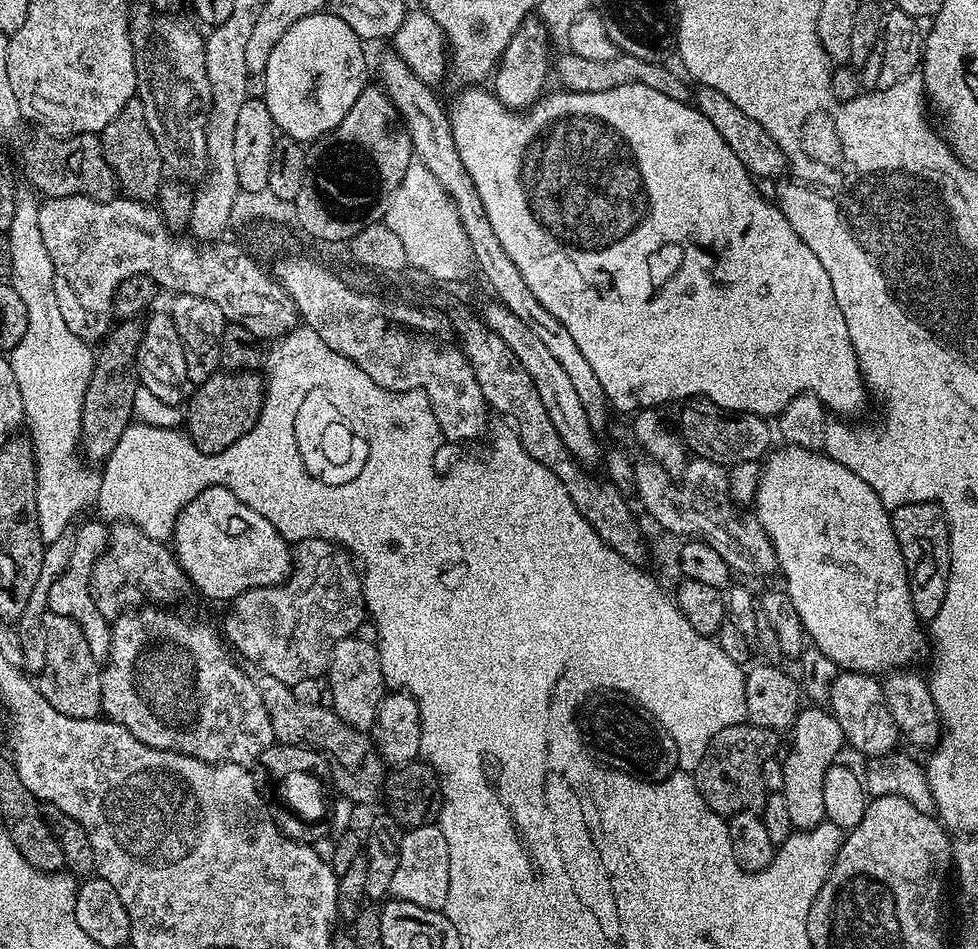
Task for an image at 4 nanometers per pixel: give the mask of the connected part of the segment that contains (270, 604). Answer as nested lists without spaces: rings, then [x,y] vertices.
[[[302,540],[295,545],[292,571],[283,584],[246,590],[227,608],[223,639],[240,651],[253,669],[297,686],[303,680],[323,677],[336,643],[361,631],[360,623],[366,620],[364,581],[353,557],[339,544]]]

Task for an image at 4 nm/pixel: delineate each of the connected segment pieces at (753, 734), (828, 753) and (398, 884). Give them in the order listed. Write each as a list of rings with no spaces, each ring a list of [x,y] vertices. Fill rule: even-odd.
[[[743,722],[719,731],[709,742],[705,757],[694,775],[702,798],[719,816],[727,818],[739,812],[759,813],[763,809],[766,791],[762,766],[777,755],[776,736],[773,729]]]
[[[806,706],[801,709],[799,715],[792,727],[792,744],[787,756],[783,757],[782,764],[784,770],[784,786],[782,788],[783,797],[786,798],[786,806],[788,807],[790,822],[793,829],[804,831],[810,828],[816,828],[817,825],[823,823],[825,806],[823,805],[822,787],[826,778],[826,771],[830,765],[837,761],[837,756],[845,745],[844,735],[841,726],[833,718],[831,711],[820,706]]]
[[[425,822],[405,831],[390,893],[397,900],[414,902],[414,906],[437,910],[446,906],[446,894],[450,894],[450,850],[446,846],[446,834],[435,823]]]

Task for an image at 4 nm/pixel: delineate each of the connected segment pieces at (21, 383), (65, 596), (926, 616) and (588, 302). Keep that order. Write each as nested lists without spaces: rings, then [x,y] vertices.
[[[20,190],[16,194],[14,206],[14,222],[10,222],[8,245],[12,259],[12,275],[10,283],[18,294],[22,294],[22,302],[26,302],[26,335],[22,342],[10,353],[14,382],[18,382],[18,390],[22,394],[24,419],[29,428],[32,442],[32,453],[36,459],[36,505],[38,506],[38,526],[40,536],[45,545],[54,542],[63,535],[67,524],[79,514],[83,508],[92,508],[96,496],[100,492],[100,472],[91,472],[89,465],[82,459],[80,448],[80,411],[86,394],[86,386],[90,382],[94,352],[89,341],[78,338],[78,334],[70,334],[70,326],[62,319],[62,310],[58,310],[58,298],[54,294],[54,278],[56,271],[50,262],[50,254],[46,254],[46,242],[42,242],[42,230],[38,230],[38,210],[41,201],[32,190]]]
[[[99,519],[96,520],[88,520],[80,529],[75,530],[72,537],[73,549],[70,550],[69,564],[50,586],[47,611],[51,614],[62,614],[66,618],[78,622],[82,634],[86,634],[86,642],[90,642],[90,654],[94,654],[97,662],[104,662],[108,659],[112,631],[109,617],[101,614],[94,606],[92,571],[96,560],[108,546],[110,528],[107,523],[101,522]]]
[[[934,503],[903,504],[891,509],[890,515],[894,538],[898,538],[898,546],[906,562],[912,605],[921,621],[930,622],[938,614],[938,610],[942,610],[952,565],[948,541],[948,519],[944,509]]]
[[[627,84],[618,86],[614,90],[598,90],[598,94],[582,94],[567,90],[549,91],[541,96],[532,107],[513,110],[507,108],[491,91],[483,92],[480,88],[483,87],[465,87],[463,89],[465,92],[453,102],[452,110],[450,106],[450,123],[454,146],[458,146],[458,158],[462,158],[462,166],[466,166],[466,170],[470,170],[470,178],[474,178],[474,186],[478,186],[478,194],[482,194],[482,202],[486,206],[486,218],[490,218],[490,226],[494,226],[494,234],[498,234],[498,242],[502,242],[502,250],[506,250],[506,254],[510,254],[510,262],[514,262],[514,266],[518,266],[518,274],[522,274],[522,278],[525,280],[526,286],[530,286],[534,298],[538,298],[538,302],[542,302],[542,306],[546,306],[546,310],[550,310],[550,314],[554,314],[554,318],[558,318],[558,322],[562,322],[566,326],[566,330],[570,330],[575,344],[578,345],[578,350],[582,350],[582,358],[586,358],[586,362],[590,362],[590,367],[594,370],[594,375],[598,377],[598,382],[602,382],[602,390],[606,394],[609,405],[615,411],[617,408],[620,412],[635,414],[641,408],[659,409],[660,404],[668,404],[671,400],[688,402],[693,398],[706,398],[707,403],[716,404],[726,412],[749,412],[755,416],[776,418],[794,397],[808,393],[818,397],[829,413],[841,412],[844,415],[841,417],[844,418],[852,418],[848,416],[854,415],[863,406],[866,385],[864,377],[860,374],[860,363],[856,361],[854,346],[850,342],[850,330],[846,330],[846,318],[842,318],[842,310],[834,298],[834,286],[830,286],[830,278],[826,274],[826,269],[822,267],[822,262],[818,262],[818,254],[814,254],[814,250],[810,250],[810,246],[806,246],[806,242],[802,242],[802,238],[798,238],[798,234],[794,234],[794,226],[790,226],[790,222],[786,222],[786,214],[782,214],[782,210],[773,201],[771,204],[756,189],[757,181],[748,173],[746,166],[742,166],[742,162],[738,162],[738,154],[734,154],[734,150],[730,150],[730,146],[726,146],[726,142],[722,142],[722,134],[718,134],[718,130],[714,130],[714,126],[710,126],[710,122],[701,114],[699,108],[682,100],[666,98],[666,94],[658,94],[658,90],[650,90],[650,86]]]

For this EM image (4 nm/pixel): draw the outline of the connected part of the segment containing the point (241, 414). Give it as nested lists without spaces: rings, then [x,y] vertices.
[[[217,370],[210,378],[206,378],[206,382],[195,385],[193,392],[196,393],[193,396],[191,393],[186,400],[186,431],[192,437],[194,446],[203,452],[221,452],[234,446],[242,434],[250,434],[262,414],[265,387],[265,377],[259,371]]]

